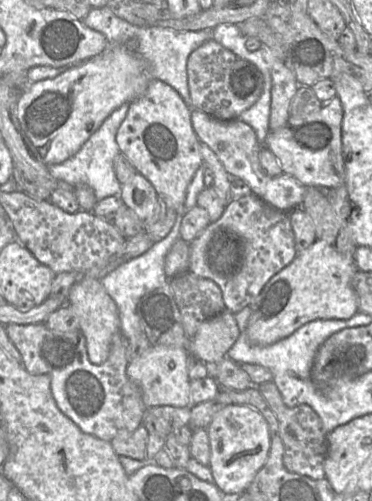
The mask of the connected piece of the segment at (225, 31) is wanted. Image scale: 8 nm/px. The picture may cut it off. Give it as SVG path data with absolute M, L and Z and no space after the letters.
M221 24L212 28L212 40L231 50L240 58L248 60L261 68L267 68L266 58L262 49L249 50L246 46L247 38L241 33L238 25Z

